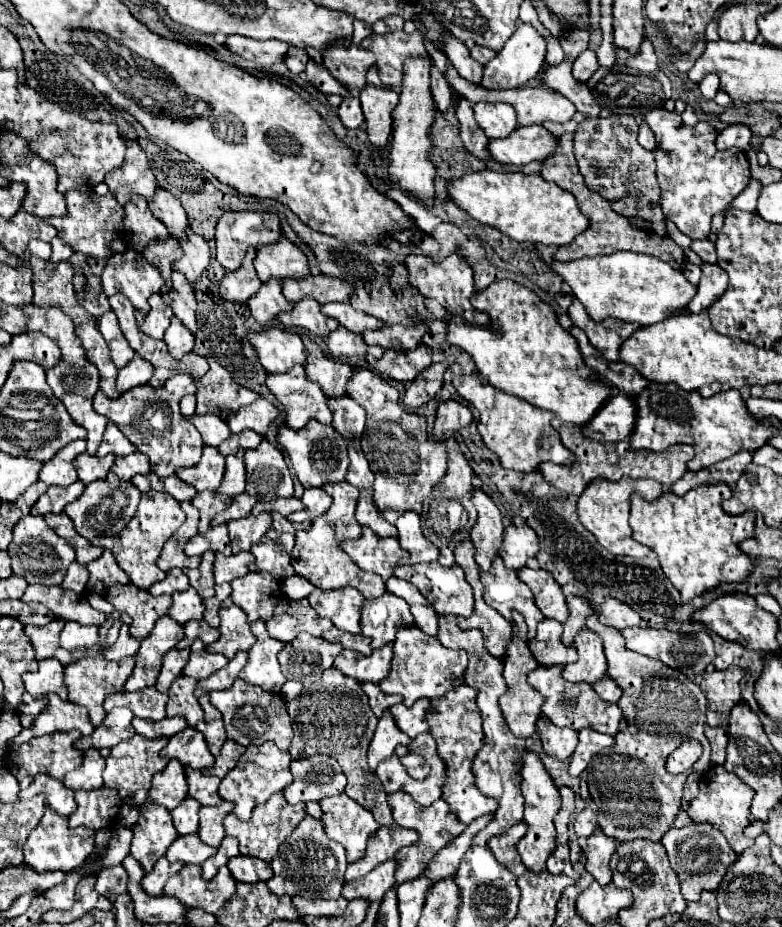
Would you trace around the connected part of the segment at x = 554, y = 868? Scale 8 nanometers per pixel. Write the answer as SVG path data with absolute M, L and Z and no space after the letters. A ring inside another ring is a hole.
M549 858L547 860L547 870L551 872L551 874L565 874L565 876L571 876L573 880L579 880L579 874L571 868L571 864L569 864L569 858Z

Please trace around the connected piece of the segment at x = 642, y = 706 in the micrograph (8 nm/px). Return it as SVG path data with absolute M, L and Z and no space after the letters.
M593 614L593 618L589 618L587 628L593 630L595 634L599 634L601 640L603 640L605 656L607 656L607 662L609 662L609 672L607 674L623 690L623 696L617 704L621 706L625 718L629 718L629 726L615 736L615 746L613 746L611 754L603 756L599 760L595 756L591 760L591 764L587 766L587 774L595 774L595 776L589 778L589 792L591 792L593 802L597 802L597 806L599 806L599 826L601 826L603 834L615 838L617 842L629 842L629 840L635 840L635 838L649 838L653 842L661 842L663 834L673 826L673 820L675 820L677 812L681 810L683 788L685 780L687 780L687 773L673 775L665 772L667 754L673 752L683 740L693 738L693 740L701 742L703 753L693 765L691 771L704 774L711 767L711 747L709 740L705 738L705 732L703 732L705 704L707 704L705 694L685 674L665 666L663 662L657 662L653 658L645 658L637 652L627 650L623 646L625 640L623 640L621 632L599 624L597 614Z

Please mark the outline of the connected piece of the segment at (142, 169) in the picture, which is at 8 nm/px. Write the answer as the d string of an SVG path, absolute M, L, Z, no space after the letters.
M127 140L127 154L123 166L113 170L113 174L107 174L105 184L123 206L129 204L133 194L141 194L147 200L157 194L157 180L149 168L149 160L139 148L139 144L133 140Z

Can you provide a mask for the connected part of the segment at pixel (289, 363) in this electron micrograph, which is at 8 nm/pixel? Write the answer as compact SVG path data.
M267 328L259 334L249 334L249 342L257 348L259 362L269 374L285 374L295 364L307 364L303 340L297 334Z

